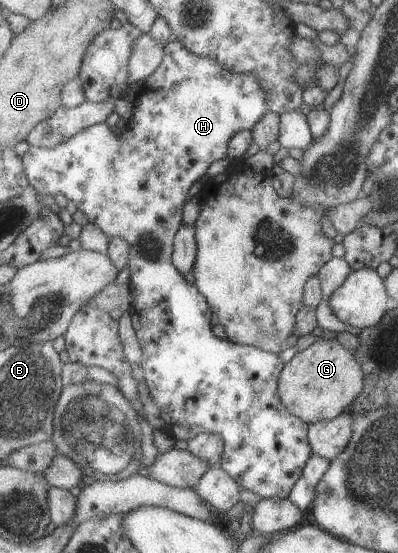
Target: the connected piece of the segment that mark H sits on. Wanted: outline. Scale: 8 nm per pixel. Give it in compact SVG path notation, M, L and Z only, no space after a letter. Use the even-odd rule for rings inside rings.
M175 40L169 41L163 45L163 56L159 66L145 78L141 83L141 91L136 96L135 102L132 105L132 113L128 120L127 130L123 130L119 134L109 129L107 123L97 123L77 134L73 134L71 138L62 140L61 144L57 144L55 148L41 148L36 146L29 146L29 148L20 156L23 165L23 174L27 177L28 184L35 192L52 196L54 193L63 194L67 200L71 200L76 206L77 211L84 212L87 215L87 220L91 224L95 224L99 230L103 231L111 237L123 238L129 246L127 268L129 268L129 283L130 289L133 293L132 304L129 306L129 318L134 328L135 336L141 347L141 370L143 373L143 380L148 388L148 396L151 397L155 408L157 408L157 416L163 422L162 431L168 436L172 437L175 441L191 440L196 434L203 432L215 432L223 439L224 447L220 456L221 470L227 472L231 478L245 490L253 492L258 499L288 498L289 491L293 488L293 484L297 482L303 465L309 455L311 455L310 446L307 438L307 424L304 423L297 416L289 414L285 410L285 406L281 404L277 396L277 379L282 366L281 359L278 355L271 352L263 351L261 349L251 347L249 345L241 345L225 338L217 338L211 333L211 325L209 324L209 317L212 313L207 301L199 294L199 290L194 284L188 284L185 278L173 266L171 262L171 253L173 252L173 239L174 234L179 230L182 225L182 208L185 204L185 197L187 190L193 182L200 181L203 175L206 174L205 170L209 168L211 162L215 162L218 158L225 158L227 152L227 142L239 130L250 130L251 126L263 116L263 112L267 112L267 102L265 102L265 90L259 84L259 80L253 74L235 74L231 70L225 70L221 64L217 64L215 60L207 58L207 56L195 56L191 52L187 52L181 44Z

